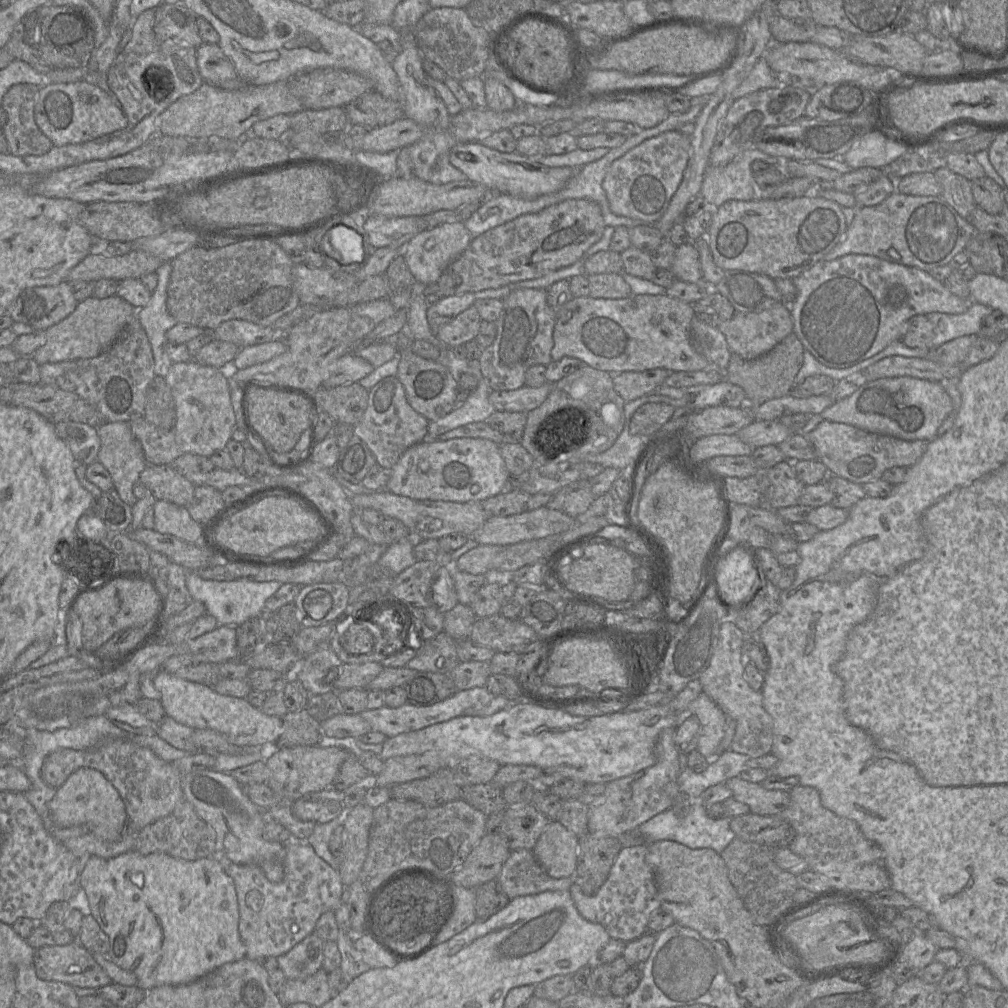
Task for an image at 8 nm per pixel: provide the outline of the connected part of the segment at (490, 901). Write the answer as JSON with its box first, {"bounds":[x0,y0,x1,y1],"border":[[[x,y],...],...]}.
{"bounds":[475,879,510,920],"border":[[[498,879],[490,880],[475,891],[475,914],[478,920],[487,920],[503,909],[510,901]]]}

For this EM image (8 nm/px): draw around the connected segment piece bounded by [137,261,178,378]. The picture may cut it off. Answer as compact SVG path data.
M163 262L155 271L158 276L158 284L152 293L149 303L137 310L137 318L146 332L152 347L154 357L155 376L166 377L169 368L173 364L164 351L167 342L166 332L178 322L174 319L166 307L167 287L170 280L172 267L170 262Z

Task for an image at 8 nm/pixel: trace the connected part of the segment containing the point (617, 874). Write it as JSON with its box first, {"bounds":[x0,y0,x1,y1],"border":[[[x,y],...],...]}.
{"bounds":[570,844,660,943],"border":[[[647,844],[622,847],[608,877],[593,896],[585,895],[578,883],[570,887],[571,898],[580,915],[602,925],[612,939],[628,943],[641,937],[648,932],[651,914],[660,907],[654,873],[646,862],[647,849]]]}

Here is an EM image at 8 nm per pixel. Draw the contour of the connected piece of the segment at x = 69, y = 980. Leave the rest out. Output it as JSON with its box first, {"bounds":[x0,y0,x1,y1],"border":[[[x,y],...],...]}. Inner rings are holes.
{"bounds":[34,940,112,989],"border":[[[78,940],[35,949],[34,966],[38,978],[63,982],[74,988],[99,989],[112,983],[93,954]]]}

